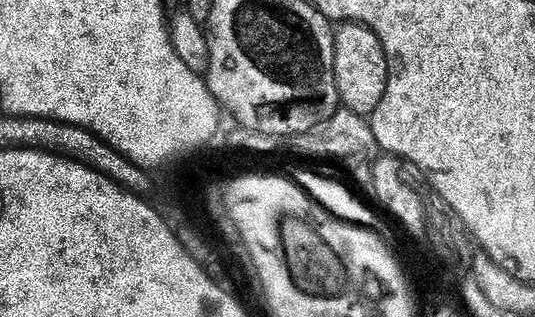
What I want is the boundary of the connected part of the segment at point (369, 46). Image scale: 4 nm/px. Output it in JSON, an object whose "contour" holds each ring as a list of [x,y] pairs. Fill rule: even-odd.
{"contour":[[[359,22],[343,23],[336,30],[334,76],[340,97],[340,106],[361,116],[371,116],[382,104],[388,83],[388,57],[374,32]]]}

